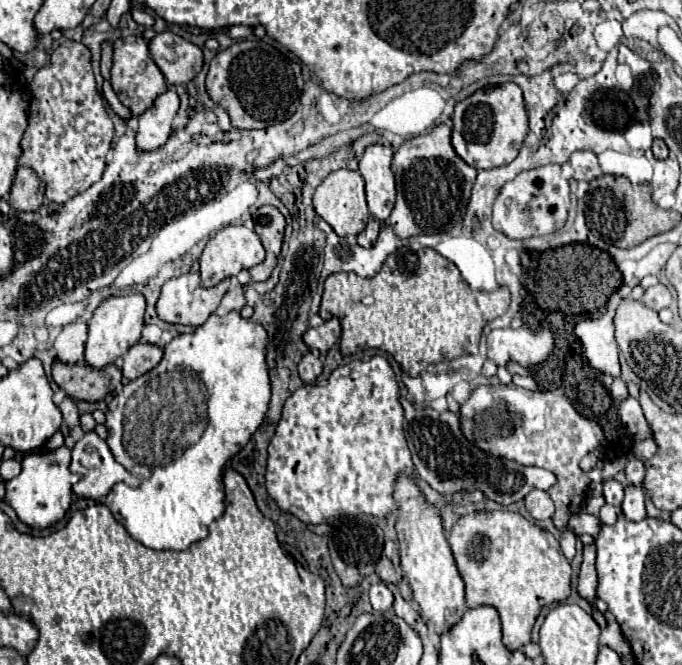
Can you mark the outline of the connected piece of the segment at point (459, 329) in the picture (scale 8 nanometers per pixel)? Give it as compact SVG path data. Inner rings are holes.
M400 248L386 258L382 270L372 278L360 278L354 272L330 274L324 282L320 316L324 320L332 316L340 320L342 356L354 354L360 348L378 348L392 354L396 362L410 376L416 376L422 370L426 370L430 364L436 364L448 358L460 358L464 354L476 354L482 328L486 326L486 322L502 316L508 310L508 304L510 304L510 292L506 288L498 288L494 292L478 292L478 294L472 292L462 282L462 276L456 270L456 266L448 262L444 256L440 256L436 250L420 248L412 252L410 248ZM366 296L374 298L370 306L362 302L362 298Z

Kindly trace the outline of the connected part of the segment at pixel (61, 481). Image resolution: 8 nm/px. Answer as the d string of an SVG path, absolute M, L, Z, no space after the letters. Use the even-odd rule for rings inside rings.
M66 446L50 453L32 452L21 462L21 472L10 482L6 482L4 500L14 508L20 522L32 528L48 528L62 520L72 504L72 486L82 476L68 470L70 450Z

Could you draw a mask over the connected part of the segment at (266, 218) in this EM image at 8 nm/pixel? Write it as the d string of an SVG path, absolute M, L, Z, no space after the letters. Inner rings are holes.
M260 206L254 214L254 232L260 236L264 248L266 248L266 260L254 268L250 268L250 274L254 282L268 280L270 272L276 266L280 248L282 248L282 238L284 238L284 228L286 228L286 218L274 208L274 206Z

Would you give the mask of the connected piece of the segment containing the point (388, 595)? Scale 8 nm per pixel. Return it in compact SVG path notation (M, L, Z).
M384 582L380 584L374 584L370 588L370 602L372 602L372 608L376 612L386 612L388 608L392 608L392 602L394 602L394 596L392 592L388 590L388 586Z

